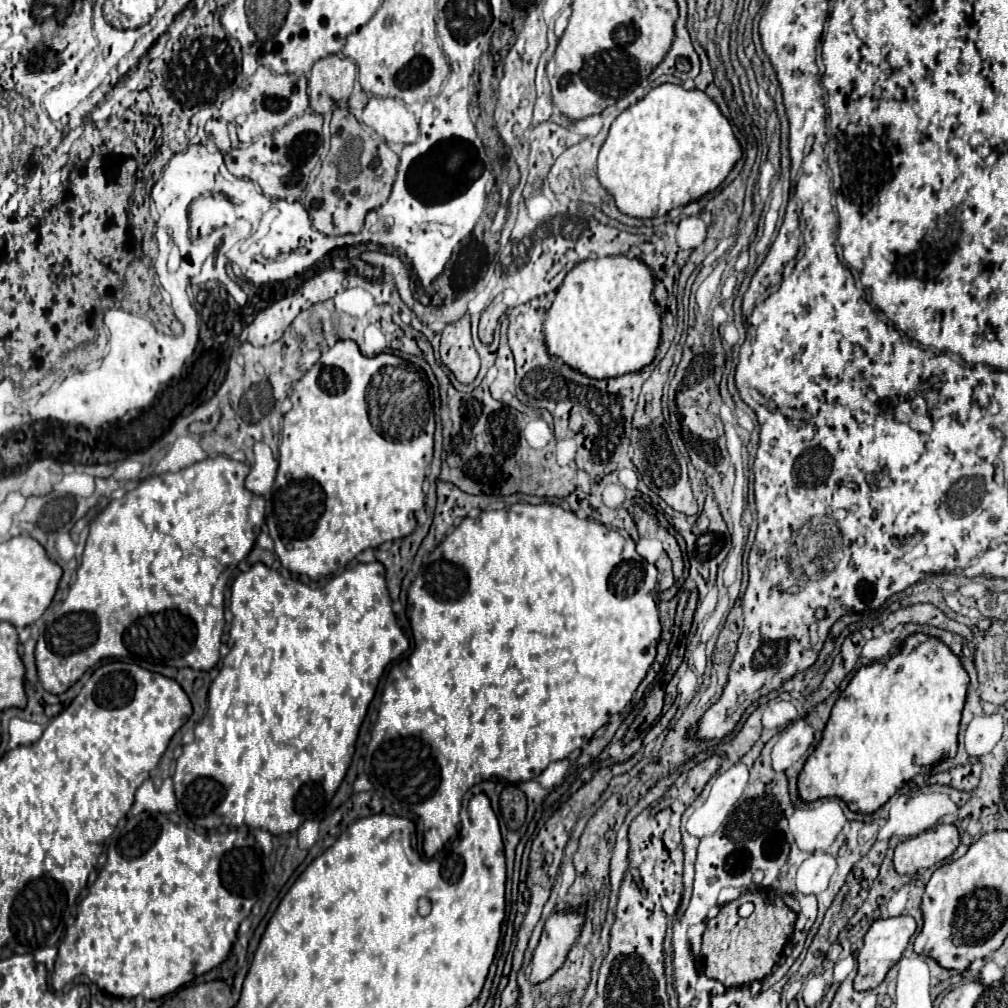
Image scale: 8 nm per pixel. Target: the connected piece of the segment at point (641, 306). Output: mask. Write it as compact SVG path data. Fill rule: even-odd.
M604 256L576 264L566 274L550 310L546 312L544 336L548 352L590 378L602 380L628 372L640 372L654 360L660 344L660 308L652 298L652 290L654 276L650 268L636 258L628 260L626 256Z

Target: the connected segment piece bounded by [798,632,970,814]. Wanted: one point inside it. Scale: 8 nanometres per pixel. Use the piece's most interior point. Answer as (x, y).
(896, 719)

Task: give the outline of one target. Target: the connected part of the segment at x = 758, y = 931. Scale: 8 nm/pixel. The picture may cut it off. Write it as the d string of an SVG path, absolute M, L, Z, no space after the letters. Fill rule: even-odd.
M768 890L746 892L736 900L724 904L720 914L706 922L702 936L702 956L704 956L704 974L708 978L720 980L724 986L744 986L754 980L766 978L776 966L784 944L794 932L796 912L790 910L784 900ZM744 902L754 902L754 912L748 918L738 916L738 908Z

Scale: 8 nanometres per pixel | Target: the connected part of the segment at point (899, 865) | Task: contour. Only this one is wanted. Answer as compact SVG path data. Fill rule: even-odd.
M940 824L914 838L900 842L894 850L894 868L898 874L914 876L918 870L930 868L950 858L960 844L954 824Z

